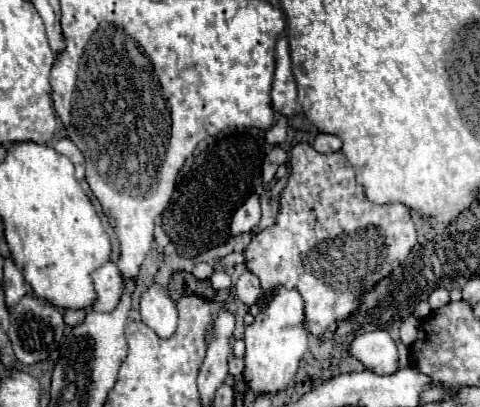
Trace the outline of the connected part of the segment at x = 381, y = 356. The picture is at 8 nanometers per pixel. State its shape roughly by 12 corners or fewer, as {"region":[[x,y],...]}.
{"region":[[386,331],[358,335],[350,353],[378,375],[398,371],[398,347]]}

